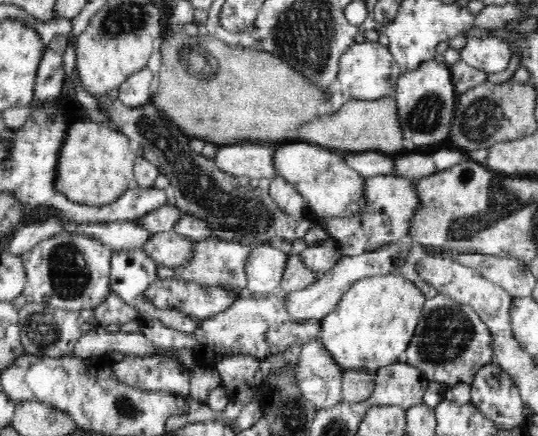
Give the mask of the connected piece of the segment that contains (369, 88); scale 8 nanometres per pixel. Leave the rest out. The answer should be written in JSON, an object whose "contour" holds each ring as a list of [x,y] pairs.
{"contour":[[[366,40],[353,44],[339,58],[336,86],[349,100],[372,101],[383,97],[395,97],[396,82],[401,73],[399,63],[395,62],[394,56],[387,46],[381,45],[379,41]]]}

